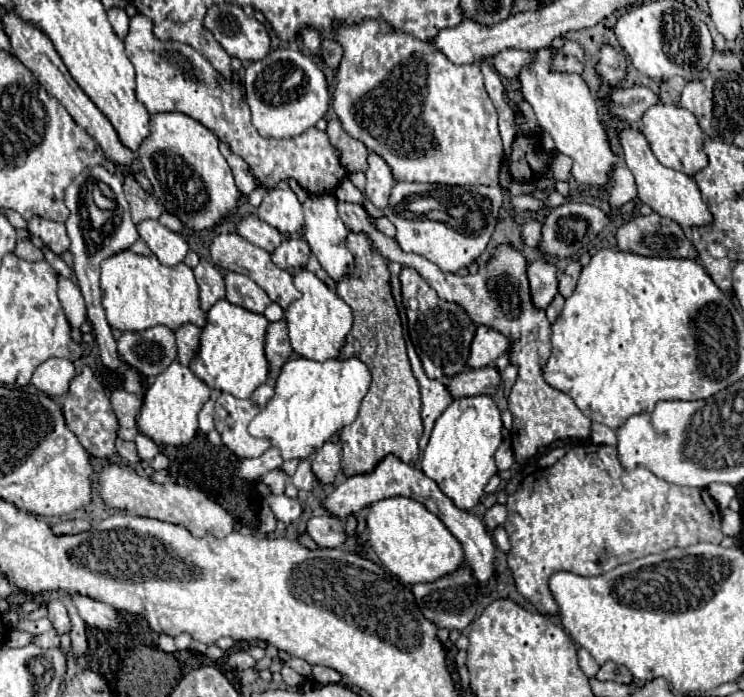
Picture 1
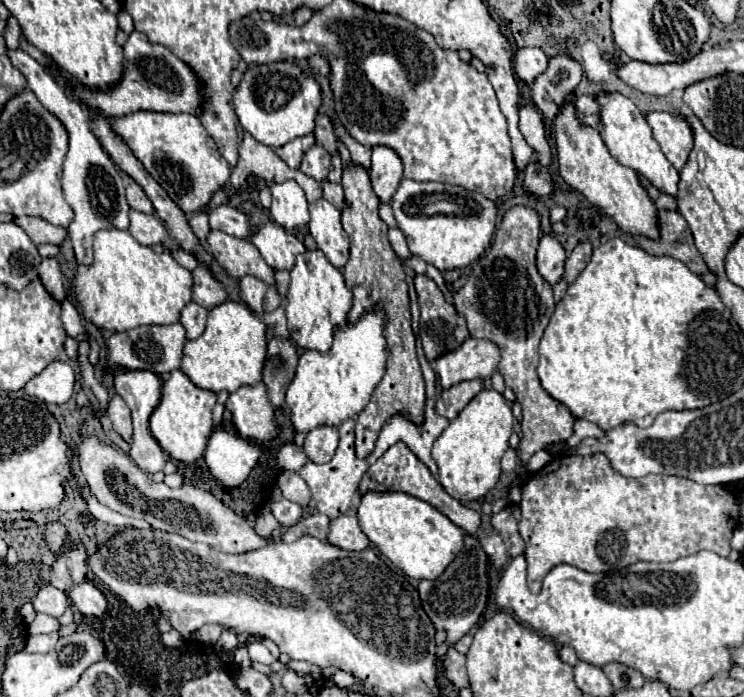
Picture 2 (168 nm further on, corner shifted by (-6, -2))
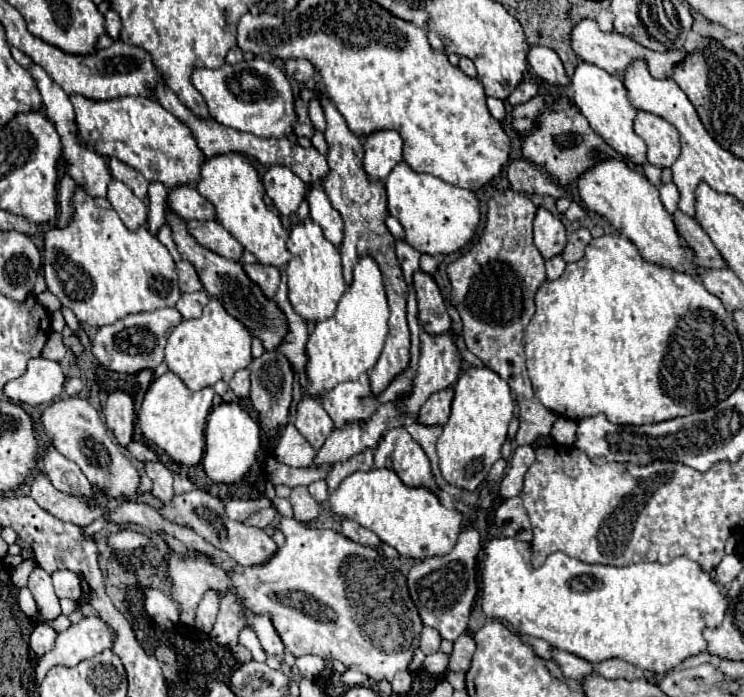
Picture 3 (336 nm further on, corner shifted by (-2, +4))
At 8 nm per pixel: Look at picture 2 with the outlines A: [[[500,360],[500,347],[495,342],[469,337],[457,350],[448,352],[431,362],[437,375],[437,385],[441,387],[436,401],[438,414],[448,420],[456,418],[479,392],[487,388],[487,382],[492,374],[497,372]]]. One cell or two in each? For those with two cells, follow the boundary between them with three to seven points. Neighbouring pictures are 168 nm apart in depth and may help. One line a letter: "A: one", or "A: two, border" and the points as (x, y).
A: two, border (486, 382), (480, 378), (466, 379), (441, 389)

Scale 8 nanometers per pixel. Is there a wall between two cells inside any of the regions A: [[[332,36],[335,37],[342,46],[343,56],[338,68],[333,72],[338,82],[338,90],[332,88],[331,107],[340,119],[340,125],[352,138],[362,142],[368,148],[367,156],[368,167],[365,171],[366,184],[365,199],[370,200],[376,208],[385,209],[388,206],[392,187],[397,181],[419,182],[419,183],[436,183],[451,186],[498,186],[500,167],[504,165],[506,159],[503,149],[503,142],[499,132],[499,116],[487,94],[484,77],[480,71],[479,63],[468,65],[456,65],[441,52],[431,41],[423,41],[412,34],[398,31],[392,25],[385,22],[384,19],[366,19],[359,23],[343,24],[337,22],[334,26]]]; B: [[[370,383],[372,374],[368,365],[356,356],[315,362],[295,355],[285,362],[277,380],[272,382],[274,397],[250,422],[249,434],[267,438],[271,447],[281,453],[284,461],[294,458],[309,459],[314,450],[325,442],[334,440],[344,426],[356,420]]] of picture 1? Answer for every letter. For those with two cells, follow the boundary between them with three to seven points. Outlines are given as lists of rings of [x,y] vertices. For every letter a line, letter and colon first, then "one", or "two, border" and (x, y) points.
A: two, border (369, 151), (375, 151), (383, 159), (396, 181)
B: one

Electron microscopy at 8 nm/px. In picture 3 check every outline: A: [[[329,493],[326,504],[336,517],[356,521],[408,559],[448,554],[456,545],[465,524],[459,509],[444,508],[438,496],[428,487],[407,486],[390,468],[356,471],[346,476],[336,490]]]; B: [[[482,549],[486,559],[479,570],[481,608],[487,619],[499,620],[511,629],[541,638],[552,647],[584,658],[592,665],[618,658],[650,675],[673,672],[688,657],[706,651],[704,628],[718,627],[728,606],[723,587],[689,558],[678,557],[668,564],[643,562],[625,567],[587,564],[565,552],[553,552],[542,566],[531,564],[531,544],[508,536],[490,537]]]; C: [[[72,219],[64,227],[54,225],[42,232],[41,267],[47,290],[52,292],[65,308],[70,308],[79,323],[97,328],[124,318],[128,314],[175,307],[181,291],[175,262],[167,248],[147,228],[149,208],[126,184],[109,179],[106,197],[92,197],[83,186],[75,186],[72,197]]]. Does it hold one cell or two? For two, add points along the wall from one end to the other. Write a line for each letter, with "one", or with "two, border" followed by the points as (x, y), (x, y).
A: one
B: one
C: two, border (105, 197), (127, 227), (134, 229), (139, 225), (146, 226)

